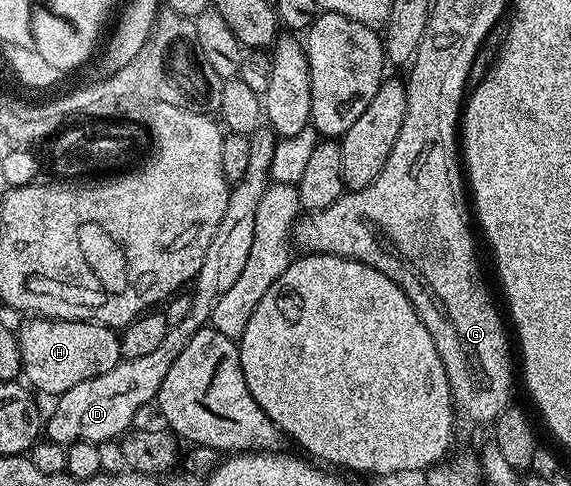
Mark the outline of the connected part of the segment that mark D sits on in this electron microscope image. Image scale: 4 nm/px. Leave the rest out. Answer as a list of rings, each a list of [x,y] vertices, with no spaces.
[[[268,128],[258,129],[250,135],[250,160],[246,160],[246,172],[229,189],[226,212],[222,212],[222,224],[218,224],[218,232],[214,232],[214,240],[210,240],[206,256],[202,256],[202,268],[198,268],[191,287],[193,290],[190,290],[190,312],[182,316],[182,320],[169,325],[162,344],[158,344],[154,352],[146,356],[124,358],[114,368],[110,368],[110,372],[82,380],[82,384],[74,384],[74,388],[59,395],[55,399],[56,407],[52,415],[46,418],[46,434],[51,441],[61,444],[99,444],[119,439],[133,425],[131,422],[135,420],[136,413],[143,406],[151,407],[155,403],[162,380],[166,380],[166,372],[170,372],[170,364],[178,360],[182,348],[190,344],[194,335],[209,325],[214,306],[237,283],[238,276],[242,275],[253,243],[258,204],[270,183],[271,161],[277,141],[276,135]]]

